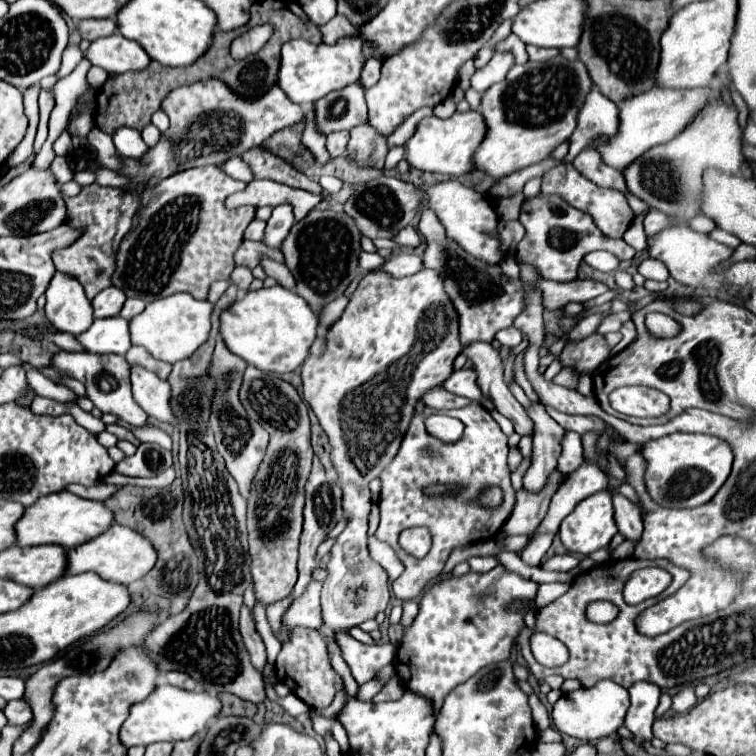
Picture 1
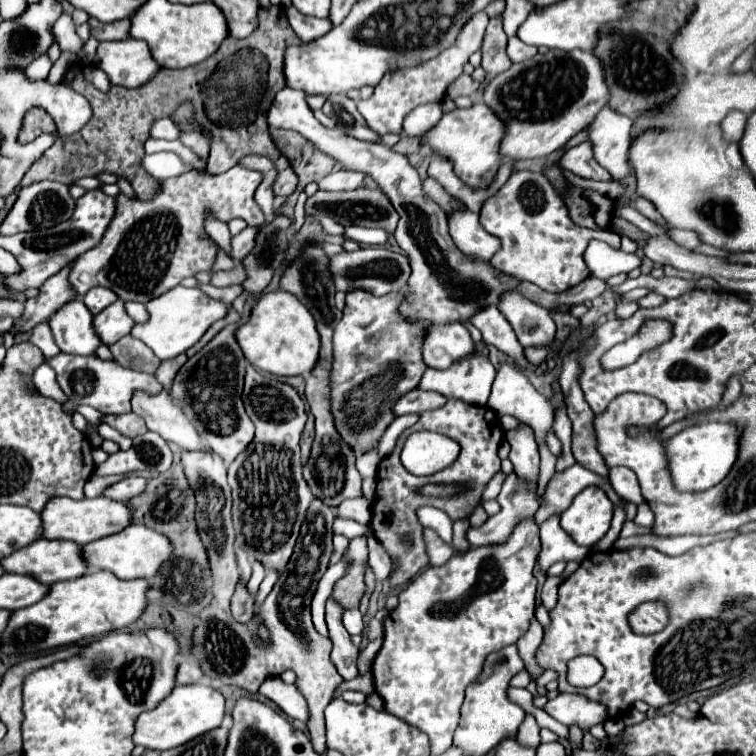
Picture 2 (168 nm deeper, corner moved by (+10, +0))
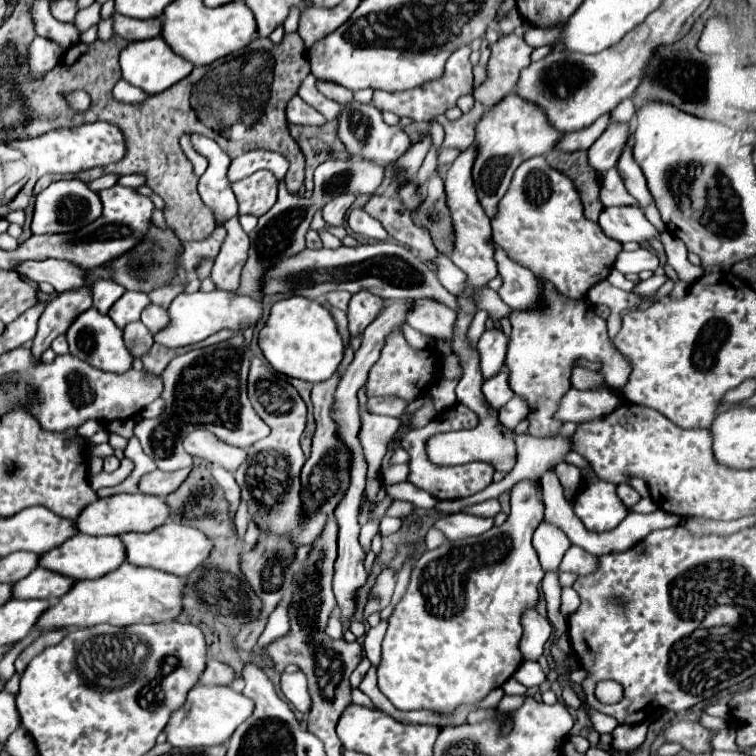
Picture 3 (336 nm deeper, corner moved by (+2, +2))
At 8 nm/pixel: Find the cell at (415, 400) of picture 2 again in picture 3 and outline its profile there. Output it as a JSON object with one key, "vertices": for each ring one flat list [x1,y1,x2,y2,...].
{"vertices":[[369,397,369,411,389,417,401,417,407,409,407,401,401,397]]}

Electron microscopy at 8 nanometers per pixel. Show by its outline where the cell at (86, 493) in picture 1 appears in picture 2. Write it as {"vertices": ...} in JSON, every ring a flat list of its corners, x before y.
{"vertices":[[127,477,127,479,111,485,109,489,105,489,105,497,117,499,117,501,129,501,129,499,141,495,141,491,145,491,145,487,147,487,147,479]]}

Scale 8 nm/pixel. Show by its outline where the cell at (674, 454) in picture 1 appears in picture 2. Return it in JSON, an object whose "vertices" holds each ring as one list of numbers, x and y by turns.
{"vertices":[[701,423,667,441,669,471,679,491,703,491,727,477,739,453,741,429,735,423]]}

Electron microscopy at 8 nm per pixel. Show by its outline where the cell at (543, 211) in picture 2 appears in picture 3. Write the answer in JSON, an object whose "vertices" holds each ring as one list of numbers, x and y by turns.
{"vertices":[[531,157,517,167,507,193,497,205,495,217,491,217,491,227,493,227,493,241,501,249,505,249,505,253,513,261,525,265,539,279,553,283,555,289,569,299,585,299,587,291,609,275,617,253,623,249,619,241,613,241,599,229,599,223,593,223,583,217,583,205,571,179,551,169,545,163,545,157]]}

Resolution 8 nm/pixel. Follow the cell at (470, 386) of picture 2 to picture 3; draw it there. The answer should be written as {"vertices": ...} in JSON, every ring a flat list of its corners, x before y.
{"vertices":[[497,327,487,329,479,339,477,351,479,351,479,365,481,365,483,379,495,377,501,371,507,353,507,339,503,331]]}

